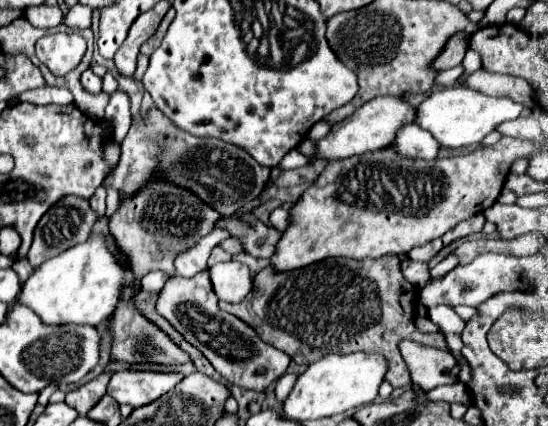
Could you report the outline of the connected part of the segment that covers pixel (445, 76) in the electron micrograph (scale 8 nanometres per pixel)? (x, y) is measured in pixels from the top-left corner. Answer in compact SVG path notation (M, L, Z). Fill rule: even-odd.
M458 65L458 67L454 67L454 69L448 69L448 71L440 71L440 73L436 75L434 83L436 83L436 85L440 85L440 87L454 85L454 83L456 83L456 79L460 77L460 73L462 73L462 71L464 71L464 67L462 67L462 65Z

